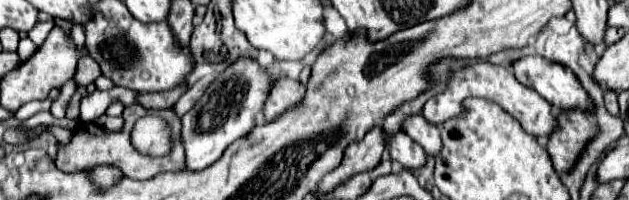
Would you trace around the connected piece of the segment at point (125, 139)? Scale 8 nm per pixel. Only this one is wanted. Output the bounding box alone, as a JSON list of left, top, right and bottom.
[56,104,186,180]

